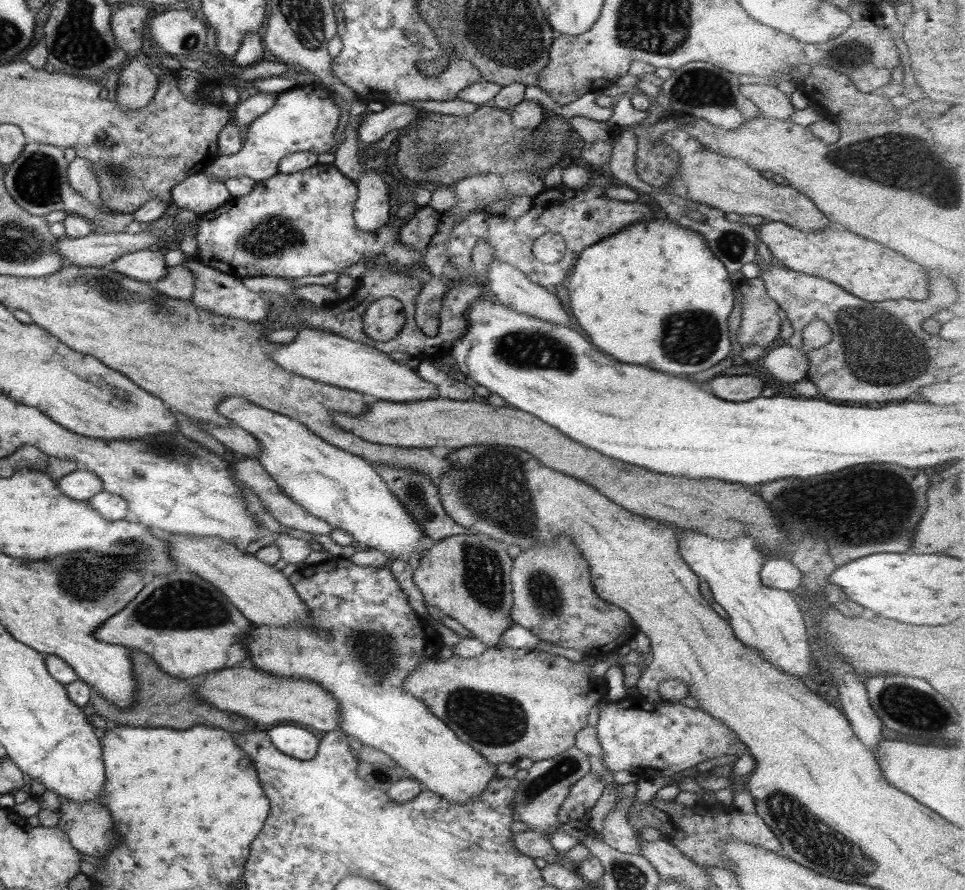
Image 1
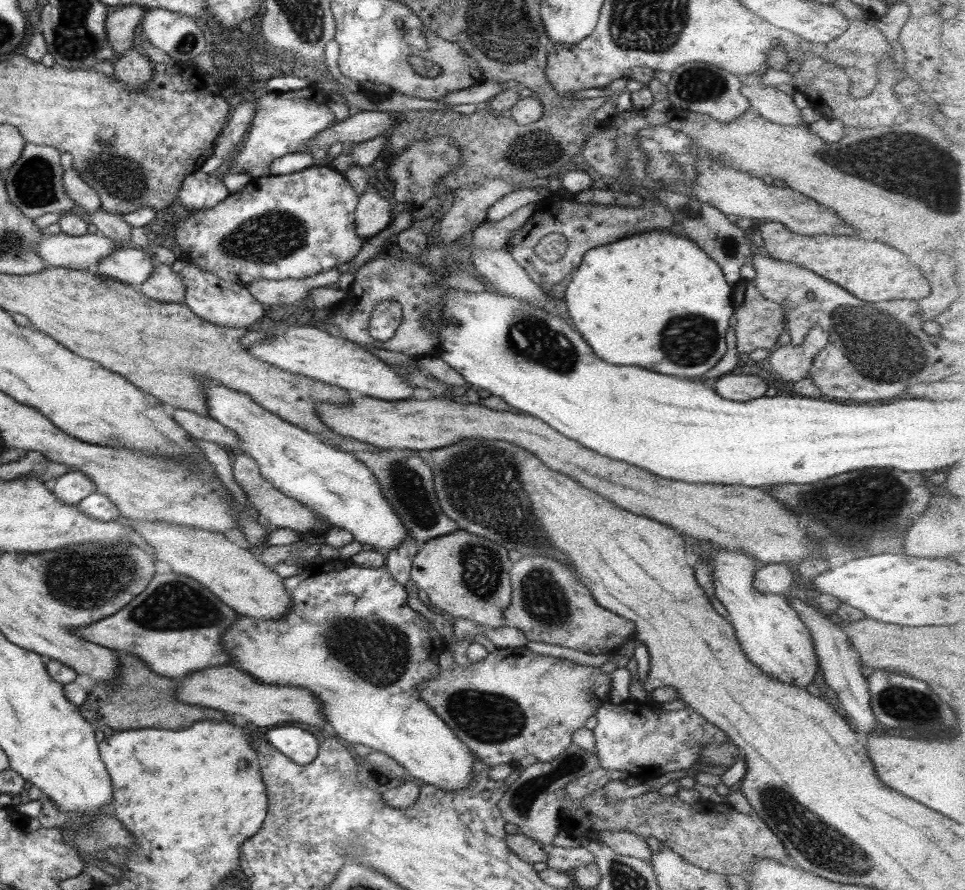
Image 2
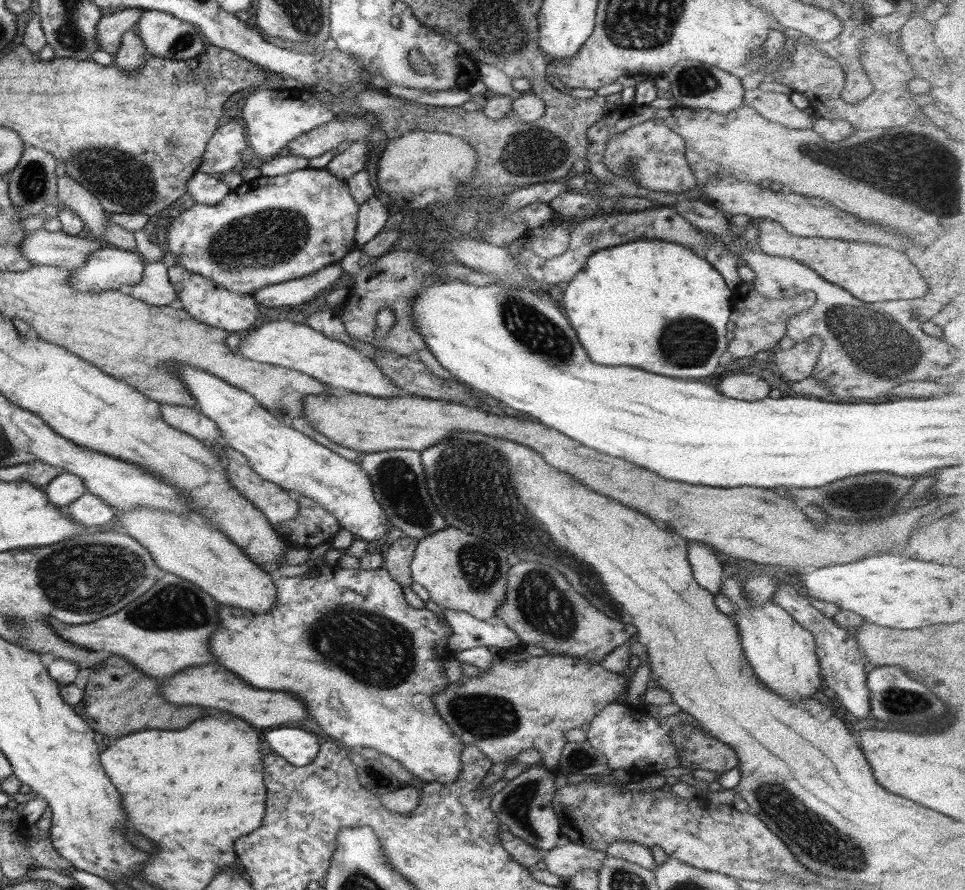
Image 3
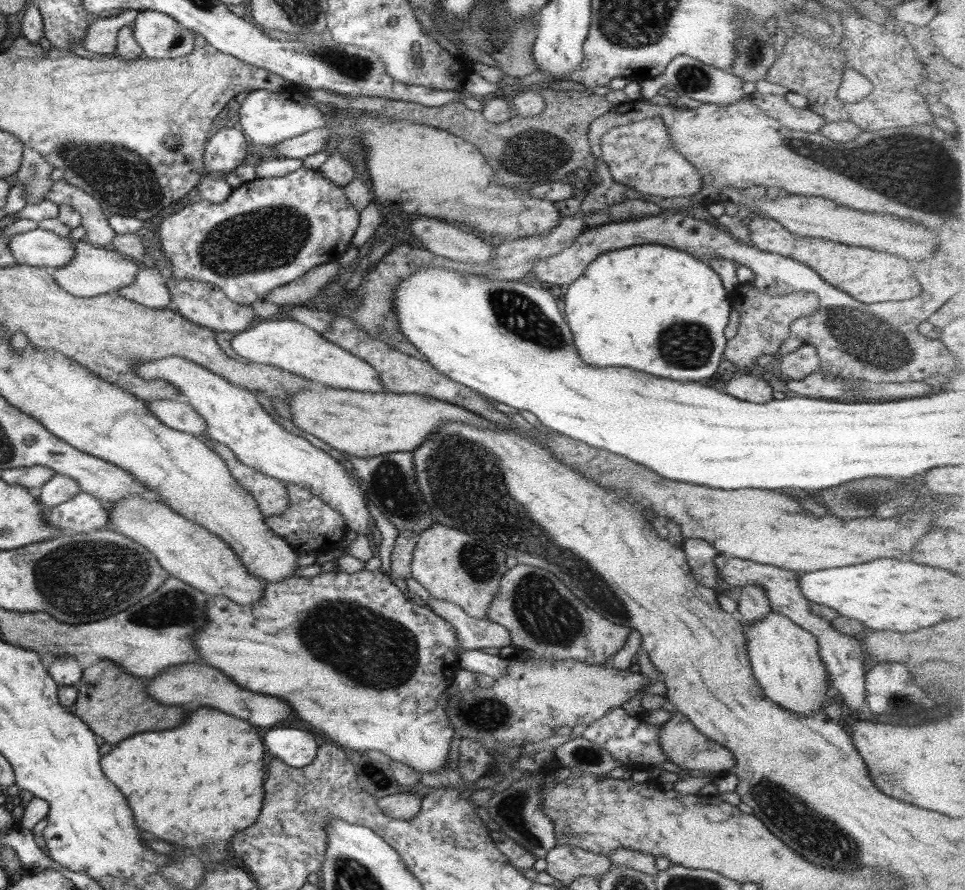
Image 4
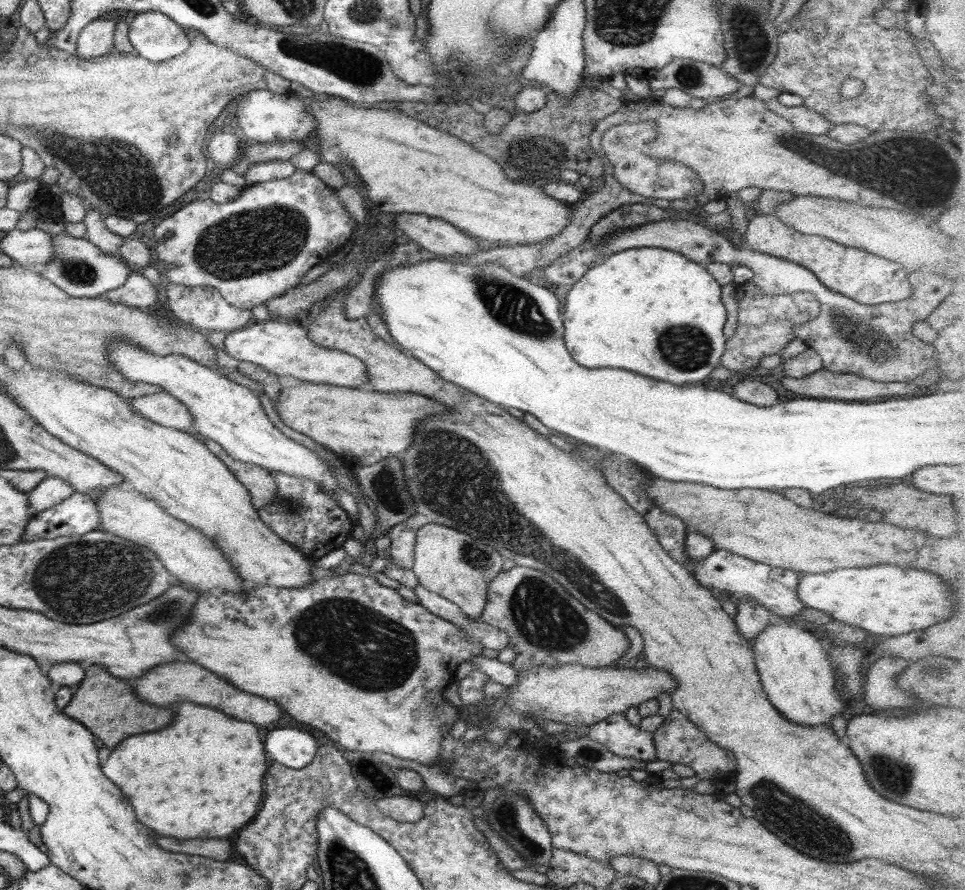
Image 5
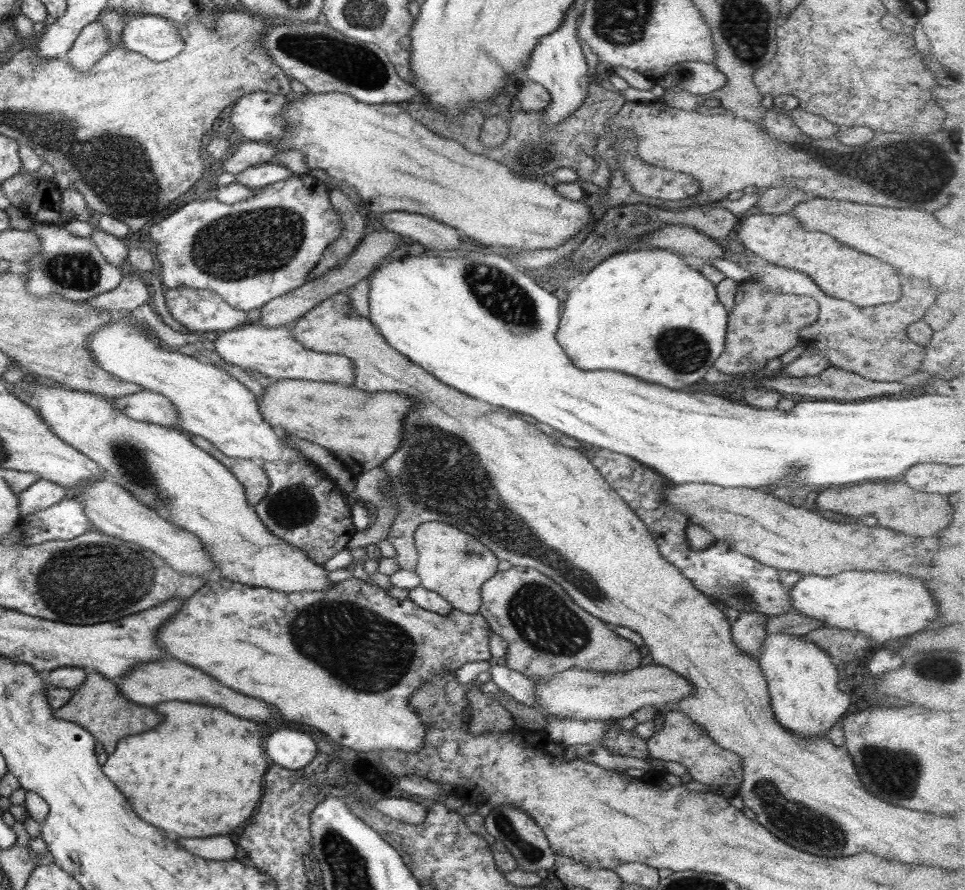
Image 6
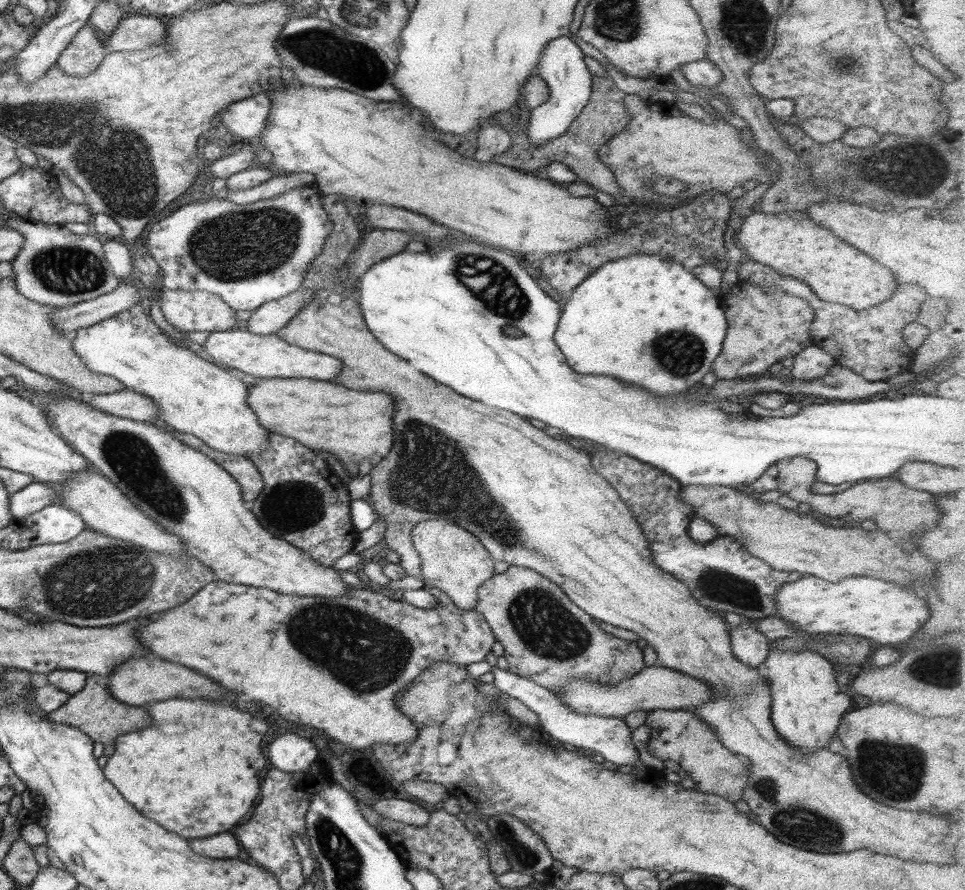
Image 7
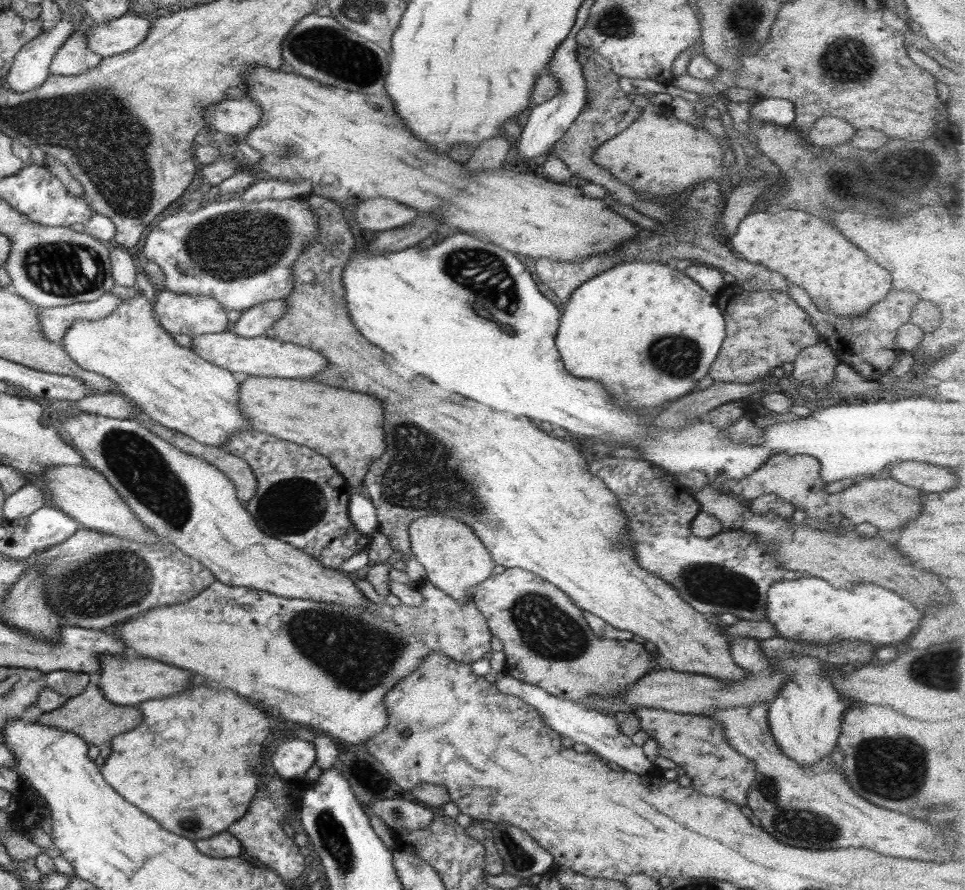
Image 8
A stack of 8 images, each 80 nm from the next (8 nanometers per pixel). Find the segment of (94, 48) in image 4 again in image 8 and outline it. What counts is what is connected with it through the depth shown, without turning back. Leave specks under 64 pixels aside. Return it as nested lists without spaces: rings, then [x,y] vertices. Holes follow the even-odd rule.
[[[80,27],[78,31],[56,51],[49,66],[49,72],[60,75],[77,75],[94,68],[102,56],[98,56],[87,48],[86,30]]]

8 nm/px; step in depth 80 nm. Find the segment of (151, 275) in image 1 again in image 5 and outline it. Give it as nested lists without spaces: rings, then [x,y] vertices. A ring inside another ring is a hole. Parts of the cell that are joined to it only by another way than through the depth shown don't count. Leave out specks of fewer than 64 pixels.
[[[67,233],[52,235],[53,252],[55,255],[51,261],[48,261],[44,266],[39,267],[41,275],[53,282],[54,285],[62,289],[66,294],[76,298],[96,298],[102,296],[105,292],[114,290],[122,286],[126,279],[136,271],[132,266],[128,265],[121,257],[110,255],[102,252],[97,246],[91,244],[83,238],[72,238]]]

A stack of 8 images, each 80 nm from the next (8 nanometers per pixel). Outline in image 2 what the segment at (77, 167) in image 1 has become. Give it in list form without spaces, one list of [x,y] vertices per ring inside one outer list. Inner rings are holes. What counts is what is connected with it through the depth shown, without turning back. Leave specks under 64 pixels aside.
[[[70,168],[63,174],[63,187],[65,193],[78,205],[81,206],[79,215],[86,218],[84,212],[95,212],[101,208],[101,200],[94,190],[84,179],[77,173],[75,168]]]

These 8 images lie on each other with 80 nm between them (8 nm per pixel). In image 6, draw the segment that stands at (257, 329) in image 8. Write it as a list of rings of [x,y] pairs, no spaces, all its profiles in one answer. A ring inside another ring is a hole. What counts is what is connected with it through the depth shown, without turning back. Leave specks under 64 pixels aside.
[[[383,230],[366,233],[364,241],[361,241],[355,250],[340,262],[340,264],[332,268],[330,272],[327,272],[320,278],[315,278],[310,281],[307,280],[300,288],[291,290],[289,293],[273,298],[270,302],[267,302],[260,309],[259,321],[253,324],[265,326],[266,328],[291,325],[306,311],[318,305],[320,301],[332,297],[336,293],[349,291],[357,282],[364,280],[375,270],[377,264],[385,260],[386,256],[402,243],[403,239],[401,239],[400,235],[392,231]]]

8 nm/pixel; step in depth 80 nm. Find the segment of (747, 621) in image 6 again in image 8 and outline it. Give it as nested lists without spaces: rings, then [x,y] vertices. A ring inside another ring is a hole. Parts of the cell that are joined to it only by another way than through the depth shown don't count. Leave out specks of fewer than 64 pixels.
[[[736,636],[730,640],[732,660],[748,673],[760,673],[772,665],[772,662],[759,647],[758,638]]]

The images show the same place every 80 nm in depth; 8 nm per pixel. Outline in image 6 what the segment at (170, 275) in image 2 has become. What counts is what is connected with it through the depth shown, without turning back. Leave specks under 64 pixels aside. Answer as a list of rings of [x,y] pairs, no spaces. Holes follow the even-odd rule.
[[[128,271],[116,288],[93,296],[87,302],[96,310],[108,310],[112,314],[119,314],[123,311],[135,313],[140,308],[146,307],[148,300],[150,300],[148,284],[140,275],[136,275],[136,272]]]

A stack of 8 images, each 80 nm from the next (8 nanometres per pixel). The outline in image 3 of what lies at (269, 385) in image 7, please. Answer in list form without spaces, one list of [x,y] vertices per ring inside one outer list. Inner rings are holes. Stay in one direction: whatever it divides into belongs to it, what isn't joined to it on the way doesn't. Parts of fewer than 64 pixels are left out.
[[[333,388],[328,393],[317,394],[317,395],[315,394],[306,395],[303,398],[303,416],[305,416],[306,420],[310,421],[310,424],[312,425],[312,428],[314,428],[314,430],[317,430],[318,432],[320,432],[320,434],[324,434],[326,438],[330,439],[330,441],[342,447],[352,448],[352,450],[356,452],[362,452],[362,453],[380,453],[380,452],[385,452],[390,450],[424,450],[426,446],[432,446],[434,442],[440,442],[440,440],[442,440],[444,436],[448,436],[448,434],[452,434],[454,430],[474,430],[474,432],[482,432],[482,434],[490,434],[490,436],[496,436],[496,438],[510,438],[510,440],[514,440],[514,442],[522,442],[524,446],[530,446],[530,448],[534,448],[534,450],[538,450],[538,452],[540,452],[540,454],[544,456],[544,460],[546,460],[546,464],[552,466],[552,468],[556,468],[556,470],[560,470],[560,472],[569,474],[569,476],[572,476],[572,478],[578,480],[578,482],[582,484],[585,484],[587,487],[590,487],[592,490],[595,490],[597,493],[600,493],[601,495],[609,496],[610,498],[613,498],[613,500],[617,500],[618,502],[620,502],[620,504],[624,504],[626,508],[632,508],[632,510],[636,510],[636,512],[654,519],[661,525],[666,524],[666,526],[672,528],[672,530],[678,533],[682,538],[685,538],[687,540],[696,540],[699,541],[700,543],[709,544],[709,546],[712,546],[713,550],[719,553],[722,557],[726,556],[728,558],[732,558],[732,556],[734,556],[737,560],[754,561],[755,563],[760,563],[763,566],[779,567],[782,569],[788,566],[798,570],[801,570],[804,567],[813,567],[817,569],[817,568],[822,568],[824,566],[848,564],[849,562],[854,562],[855,560],[860,560],[861,558],[868,557],[870,555],[890,553],[892,548],[894,548],[895,546],[904,546],[909,541],[909,538],[913,535],[913,532],[917,528],[922,528],[926,524],[930,524],[932,521],[936,521],[936,519],[939,518],[939,515],[943,512],[944,503],[945,503],[944,500],[938,498],[940,502],[936,502],[934,506],[932,506],[932,504],[924,504],[924,506],[920,506],[920,508],[913,508],[912,510],[907,510],[906,512],[899,512],[898,514],[894,514],[894,516],[892,517],[881,518],[878,519],[877,521],[866,521],[861,523],[844,523],[844,522],[836,522],[836,520],[830,520],[830,522],[826,523],[826,526],[816,526],[816,524],[812,526],[812,522],[810,522],[810,520],[808,520],[808,518],[806,518],[806,516],[802,514],[802,510],[800,510],[800,508],[796,506],[796,502],[794,502],[794,500],[790,500],[790,498],[784,498],[784,500],[782,500],[782,498],[780,498],[778,494],[774,494],[772,490],[762,490],[762,488],[756,488],[751,486],[735,486],[734,488],[718,488],[716,486],[691,485],[686,482],[666,480],[666,478],[658,477],[658,474],[655,474],[650,470],[645,470],[644,468],[641,468],[641,466],[632,464],[630,462],[627,462],[626,460],[622,460],[622,458],[614,458],[612,456],[603,454],[602,452],[598,452],[598,450],[592,450],[590,447],[583,446],[582,444],[580,444],[580,442],[574,441],[573,438],[567,437],[565,434],[558,432],[558,430],[548,428],[547,426],[544,426],[544,424],[542,423],[536,424],[536,422],[530,422],[530,420],[518,420],[518,418],[504,418],[504,416],[494,416],[494,414],[488,414],[488,412],[480,412],[480,410],[472,410],[472,408],[466,408],[466,406],[464,405],[460,406],[460,404],[456,402],[441,401],[433,398],[418,397],[410,394],[404,394],[404,395],[388,397],[388,398],[373,397],[372,395],[369,394],[360,394],[352,391],[346,392],[343,390],[337,392],[337,390]]]

